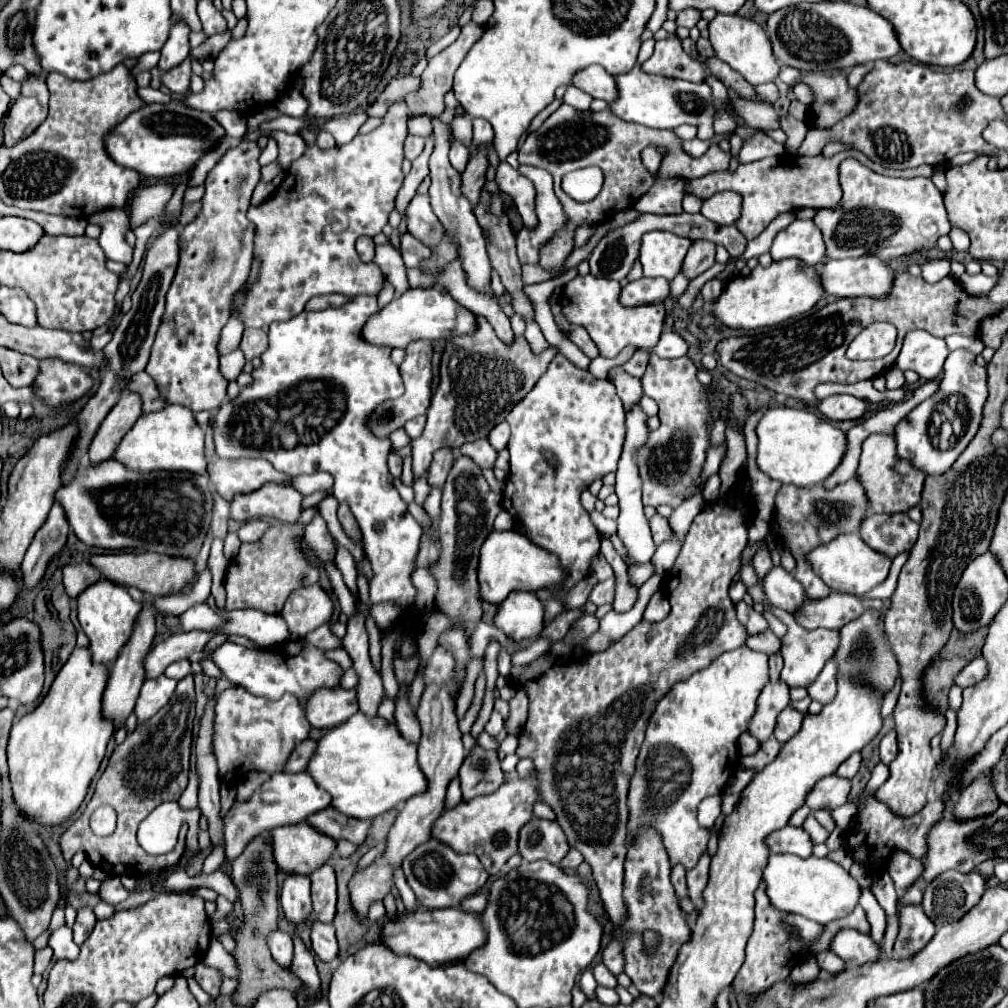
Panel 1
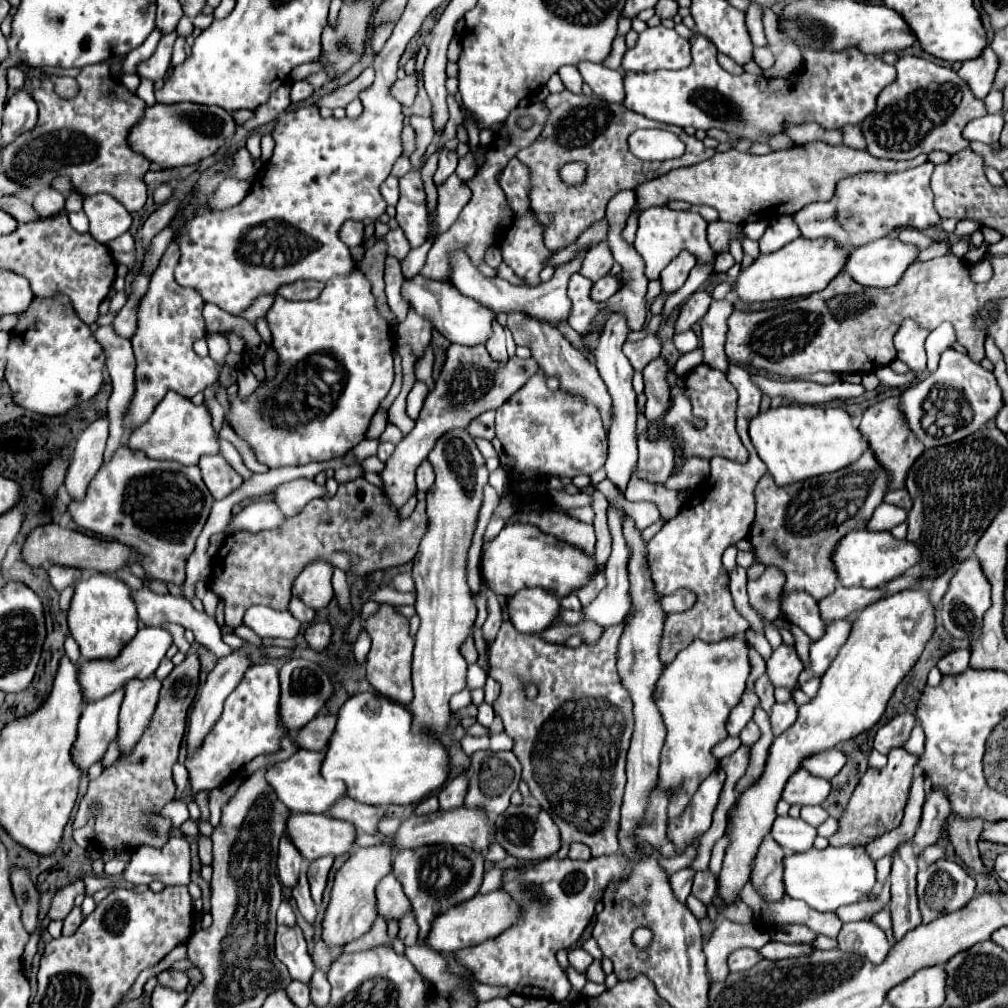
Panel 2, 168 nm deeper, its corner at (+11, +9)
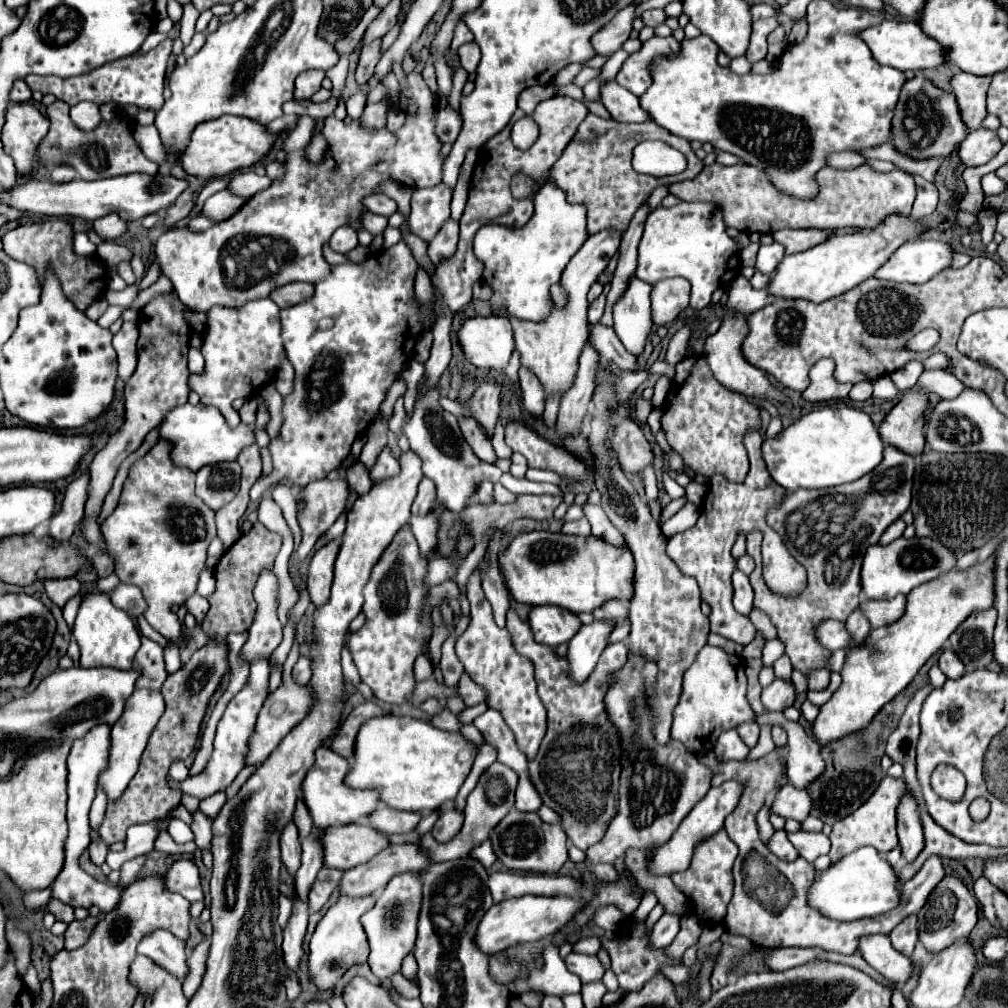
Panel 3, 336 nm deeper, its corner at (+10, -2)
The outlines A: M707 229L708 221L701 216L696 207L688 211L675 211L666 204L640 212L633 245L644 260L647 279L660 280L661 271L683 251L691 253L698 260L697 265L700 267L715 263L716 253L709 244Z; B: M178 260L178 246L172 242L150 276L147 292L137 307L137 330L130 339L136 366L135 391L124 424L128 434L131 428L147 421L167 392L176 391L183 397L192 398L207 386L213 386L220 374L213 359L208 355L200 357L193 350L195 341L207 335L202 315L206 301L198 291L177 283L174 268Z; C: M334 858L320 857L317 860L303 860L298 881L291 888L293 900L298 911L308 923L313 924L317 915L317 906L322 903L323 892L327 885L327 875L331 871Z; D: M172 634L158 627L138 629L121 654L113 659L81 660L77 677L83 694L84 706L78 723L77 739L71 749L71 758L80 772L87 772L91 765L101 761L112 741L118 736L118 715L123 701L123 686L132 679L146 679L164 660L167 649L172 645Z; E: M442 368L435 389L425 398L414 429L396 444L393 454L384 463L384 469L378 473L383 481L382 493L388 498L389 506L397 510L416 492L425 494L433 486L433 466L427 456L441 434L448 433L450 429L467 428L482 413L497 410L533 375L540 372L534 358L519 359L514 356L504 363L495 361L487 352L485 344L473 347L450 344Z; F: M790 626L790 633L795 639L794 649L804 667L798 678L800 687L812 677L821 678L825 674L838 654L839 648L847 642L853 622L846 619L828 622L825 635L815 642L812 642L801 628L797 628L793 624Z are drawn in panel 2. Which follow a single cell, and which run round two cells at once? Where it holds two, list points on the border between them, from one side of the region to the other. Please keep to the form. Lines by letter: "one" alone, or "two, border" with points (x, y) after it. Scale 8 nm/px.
A: one
B: one
C: two, border (310, 862), (306, 876), (309, 883), (309, 892), (316, 906)
D: two, border (122, 688), (118, 688), (100, 699), (84, 704)
E: two, border (426, 460), (424, 459), (416, 468), (415, 486), (418, 491)
F: two, border (812, 642), (809, 646), (809, 666), (804, 669)

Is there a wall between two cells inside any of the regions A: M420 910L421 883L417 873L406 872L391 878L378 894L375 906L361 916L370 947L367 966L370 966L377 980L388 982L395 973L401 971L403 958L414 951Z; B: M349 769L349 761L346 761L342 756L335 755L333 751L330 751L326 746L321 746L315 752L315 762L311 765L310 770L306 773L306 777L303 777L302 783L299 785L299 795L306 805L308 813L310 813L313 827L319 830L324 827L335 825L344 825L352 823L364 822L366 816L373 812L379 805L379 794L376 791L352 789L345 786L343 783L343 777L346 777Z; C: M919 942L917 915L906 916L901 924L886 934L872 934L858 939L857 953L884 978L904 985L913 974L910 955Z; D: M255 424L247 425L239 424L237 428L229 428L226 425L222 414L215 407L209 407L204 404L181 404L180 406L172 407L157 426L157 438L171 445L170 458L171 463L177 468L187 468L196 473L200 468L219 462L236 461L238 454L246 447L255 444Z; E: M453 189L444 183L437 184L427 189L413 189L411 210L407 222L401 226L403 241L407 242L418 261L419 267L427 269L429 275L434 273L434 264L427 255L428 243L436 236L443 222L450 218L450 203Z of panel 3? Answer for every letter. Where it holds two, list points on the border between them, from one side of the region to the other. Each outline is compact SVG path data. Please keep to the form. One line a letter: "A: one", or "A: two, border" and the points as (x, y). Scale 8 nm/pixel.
A: one
B: one
C: two, border (889, 935), (890, 943), (909, 957)
D: one
E: two, border (406, 222), (408, 230), (427, 243)

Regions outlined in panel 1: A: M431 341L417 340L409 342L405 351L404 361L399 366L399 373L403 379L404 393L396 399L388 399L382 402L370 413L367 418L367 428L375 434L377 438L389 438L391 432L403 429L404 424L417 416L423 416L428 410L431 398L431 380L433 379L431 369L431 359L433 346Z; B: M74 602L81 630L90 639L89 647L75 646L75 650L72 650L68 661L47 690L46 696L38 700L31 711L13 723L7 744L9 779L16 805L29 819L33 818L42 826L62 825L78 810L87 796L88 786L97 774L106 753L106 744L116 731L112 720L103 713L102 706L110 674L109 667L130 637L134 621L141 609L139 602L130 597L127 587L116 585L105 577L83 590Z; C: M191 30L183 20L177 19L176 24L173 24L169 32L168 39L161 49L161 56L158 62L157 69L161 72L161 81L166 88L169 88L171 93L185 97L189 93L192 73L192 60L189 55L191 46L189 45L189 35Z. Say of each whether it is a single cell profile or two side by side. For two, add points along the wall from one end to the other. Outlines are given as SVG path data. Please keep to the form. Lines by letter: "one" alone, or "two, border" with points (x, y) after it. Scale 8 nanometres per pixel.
A: one
B: two, border (89, 647), (91, 658), (94, 661), (106, 663), (109, 666)
C: two, border (189, 57), (186, 57), (168, 71), (161, 73)

